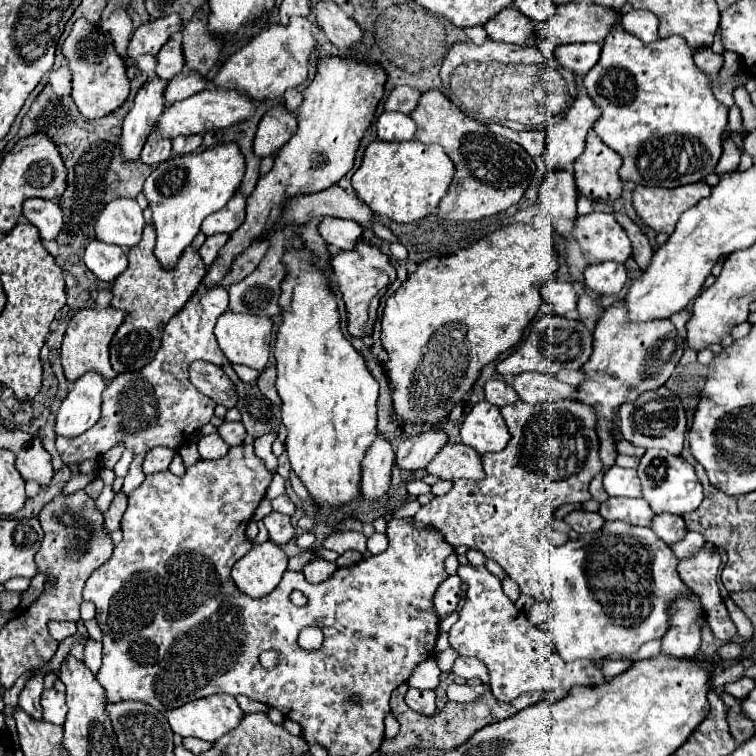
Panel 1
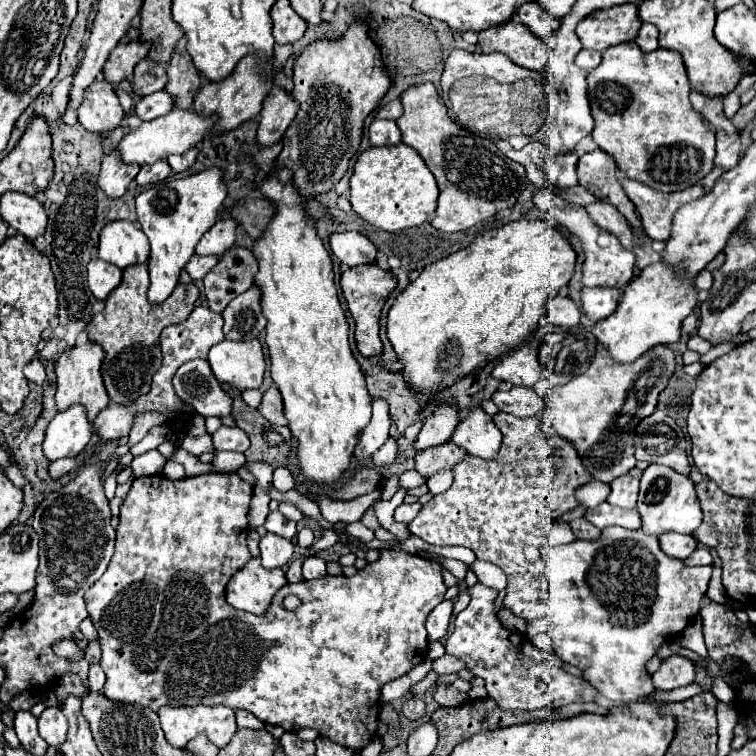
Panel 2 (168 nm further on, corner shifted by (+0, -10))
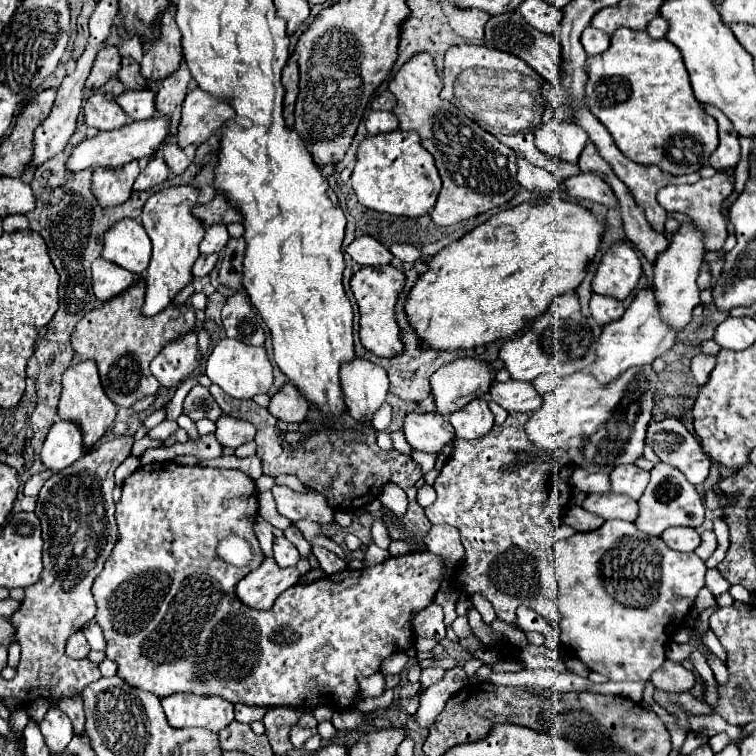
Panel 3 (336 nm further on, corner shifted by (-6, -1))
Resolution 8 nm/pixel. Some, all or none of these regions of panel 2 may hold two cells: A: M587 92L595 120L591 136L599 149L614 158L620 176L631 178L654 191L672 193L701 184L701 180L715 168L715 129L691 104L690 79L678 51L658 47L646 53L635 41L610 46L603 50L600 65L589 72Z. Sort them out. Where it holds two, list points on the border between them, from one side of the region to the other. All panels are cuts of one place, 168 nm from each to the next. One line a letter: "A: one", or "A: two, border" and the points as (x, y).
A: one

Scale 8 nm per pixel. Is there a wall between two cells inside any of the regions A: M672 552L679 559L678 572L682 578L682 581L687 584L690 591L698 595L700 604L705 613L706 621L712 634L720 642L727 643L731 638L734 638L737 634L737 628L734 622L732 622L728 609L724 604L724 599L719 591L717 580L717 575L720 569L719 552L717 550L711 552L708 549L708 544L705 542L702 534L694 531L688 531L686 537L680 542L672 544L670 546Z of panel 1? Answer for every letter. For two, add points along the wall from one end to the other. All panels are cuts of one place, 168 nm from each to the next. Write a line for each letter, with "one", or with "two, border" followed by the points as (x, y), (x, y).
A: two, border (707, 546), (705, 545), (691, 556), (679, 560)

